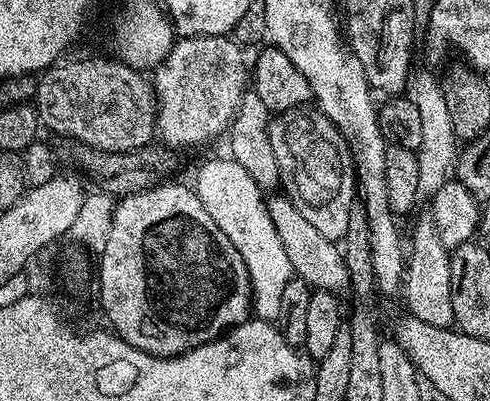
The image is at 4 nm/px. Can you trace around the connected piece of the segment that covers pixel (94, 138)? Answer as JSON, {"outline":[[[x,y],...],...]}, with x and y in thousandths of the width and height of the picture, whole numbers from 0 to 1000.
{"outline":[[[147,142],[112,155],[71,197],[69,262],[88,312],[192,374],[247,384],[296,372],[314,344],[322,272],[316,222],[294,214],[296,187],[227,142]]]}

